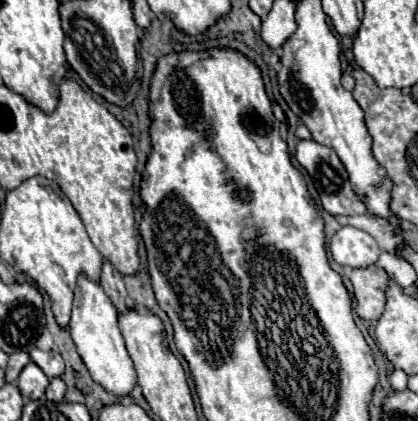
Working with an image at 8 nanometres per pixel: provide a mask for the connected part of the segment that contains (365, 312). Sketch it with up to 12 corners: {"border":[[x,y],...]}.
{"border":[[378,266],[354,268],[356,314],[378,320],[388,274]]}

